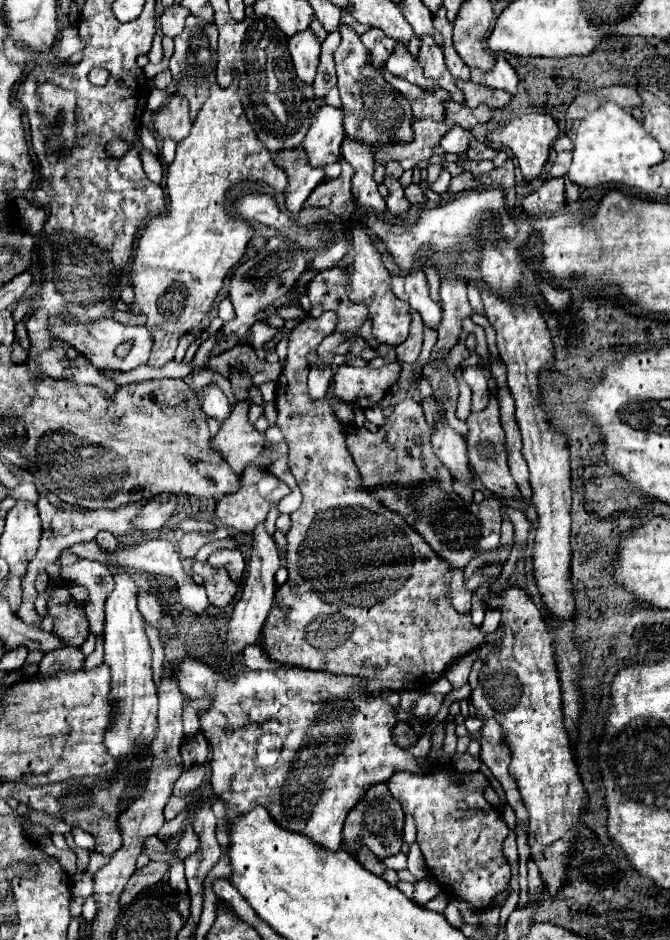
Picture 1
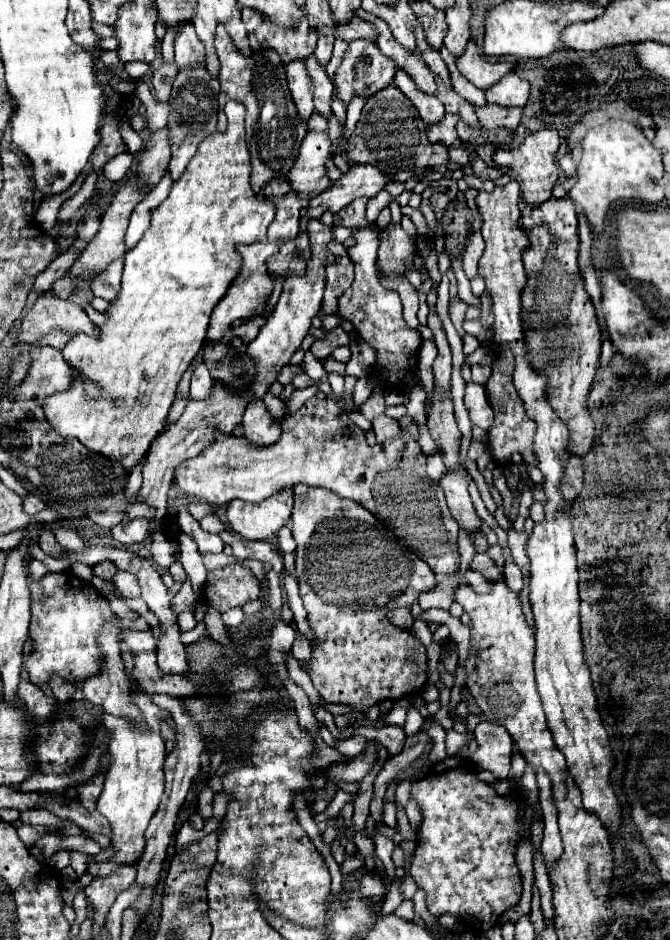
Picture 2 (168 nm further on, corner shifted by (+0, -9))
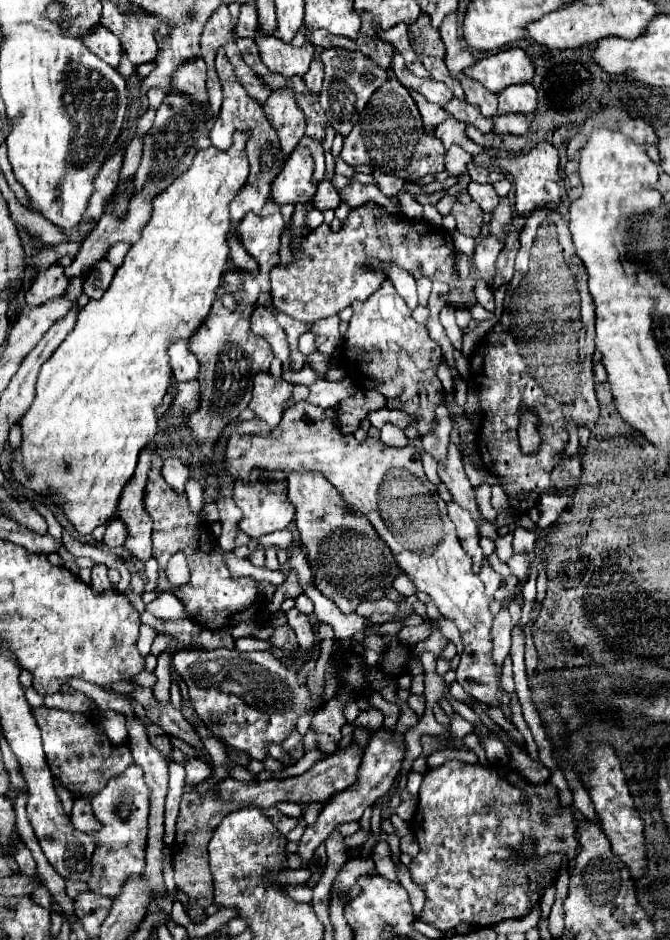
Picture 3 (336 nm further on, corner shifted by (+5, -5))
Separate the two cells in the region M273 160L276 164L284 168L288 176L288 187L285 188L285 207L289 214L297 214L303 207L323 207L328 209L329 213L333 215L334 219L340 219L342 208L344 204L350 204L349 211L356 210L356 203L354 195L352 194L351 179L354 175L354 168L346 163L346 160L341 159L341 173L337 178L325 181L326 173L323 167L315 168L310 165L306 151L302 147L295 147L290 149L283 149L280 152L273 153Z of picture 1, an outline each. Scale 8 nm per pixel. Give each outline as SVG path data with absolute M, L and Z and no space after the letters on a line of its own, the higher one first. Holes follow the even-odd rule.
M302 147L283 149L273 153L273 160L284 168L288 176L288 187L285 188L285 207L289 214L297 214L306 206L306 199L312 191L323 183L326 173L323 167L310 165L306 151Z
M341 159L341 173L337 178L324 181L319 184L311 196L306 199L306 206L323 207L328 209L334 219L340 219L344 204L350 204L349 211L356 210L354 195L352 194L351 179L354 175L354 168Z

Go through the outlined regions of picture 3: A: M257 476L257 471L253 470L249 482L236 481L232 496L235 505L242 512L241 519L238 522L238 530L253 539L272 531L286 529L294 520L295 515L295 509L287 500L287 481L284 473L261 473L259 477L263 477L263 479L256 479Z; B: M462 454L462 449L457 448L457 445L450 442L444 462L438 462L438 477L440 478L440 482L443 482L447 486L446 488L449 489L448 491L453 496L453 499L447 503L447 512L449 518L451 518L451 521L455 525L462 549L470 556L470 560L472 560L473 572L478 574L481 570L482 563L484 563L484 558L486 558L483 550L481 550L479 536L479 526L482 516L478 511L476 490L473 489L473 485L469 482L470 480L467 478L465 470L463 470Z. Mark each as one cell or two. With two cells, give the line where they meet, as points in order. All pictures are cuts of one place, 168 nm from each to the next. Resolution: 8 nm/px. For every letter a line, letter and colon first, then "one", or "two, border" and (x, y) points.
A: one
B: two, border (452, 499), (464, 507), (479, 525)

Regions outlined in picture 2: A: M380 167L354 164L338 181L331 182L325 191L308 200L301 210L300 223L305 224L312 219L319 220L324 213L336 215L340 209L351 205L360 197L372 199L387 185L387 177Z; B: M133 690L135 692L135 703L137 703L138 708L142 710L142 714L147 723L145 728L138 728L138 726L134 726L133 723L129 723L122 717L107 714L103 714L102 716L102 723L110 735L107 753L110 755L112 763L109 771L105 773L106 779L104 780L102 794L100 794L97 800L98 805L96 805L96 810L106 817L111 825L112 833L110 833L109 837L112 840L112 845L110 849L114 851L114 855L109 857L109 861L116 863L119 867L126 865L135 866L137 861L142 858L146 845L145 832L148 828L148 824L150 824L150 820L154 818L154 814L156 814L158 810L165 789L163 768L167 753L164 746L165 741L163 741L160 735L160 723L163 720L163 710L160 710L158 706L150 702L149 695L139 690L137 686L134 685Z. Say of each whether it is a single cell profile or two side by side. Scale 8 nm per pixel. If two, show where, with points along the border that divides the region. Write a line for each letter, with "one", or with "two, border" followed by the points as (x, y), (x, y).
A: one
B: one

